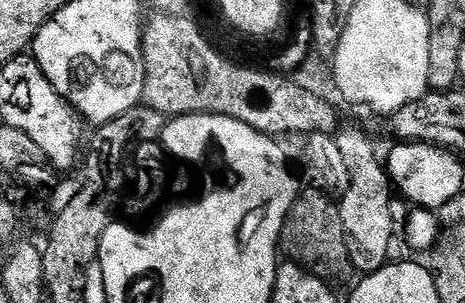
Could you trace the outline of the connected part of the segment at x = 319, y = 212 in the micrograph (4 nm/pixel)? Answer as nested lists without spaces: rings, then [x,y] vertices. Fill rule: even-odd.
[[[315,189],[308,193],[307,190],[300,192],[295,206],[291,208],[291,213],[283,224],[281,253],[288,262],[300,265],[306,273],[312,273],[326,285],[340,287],[357,273],[351,261],[351,245],[341,223],[338,204],[326,192]]]

